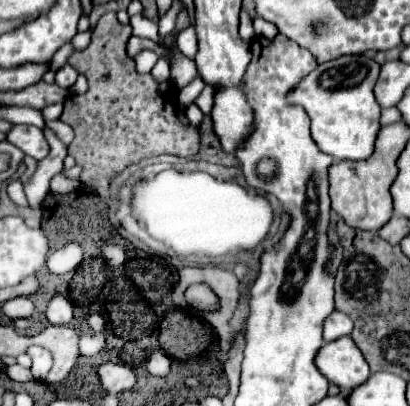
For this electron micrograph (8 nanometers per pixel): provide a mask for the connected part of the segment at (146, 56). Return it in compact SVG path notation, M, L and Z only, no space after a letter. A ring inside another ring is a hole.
M141 50L133 60L135 60L135 70L139 74L149 74L151 68L155 66L155 62L159 60L159 56L153 50Z

